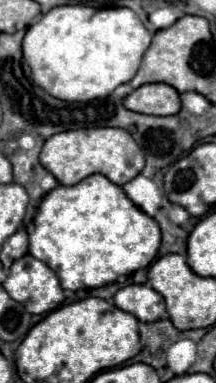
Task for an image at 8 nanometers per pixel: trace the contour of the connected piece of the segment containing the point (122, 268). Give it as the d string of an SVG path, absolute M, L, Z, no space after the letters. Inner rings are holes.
M103 174L47 192L26 232L28 253L45 262L59 276L63 290L73 292L81 288L101 288L119 276L149 268L161 244L159 224L131 204L123 188Z

